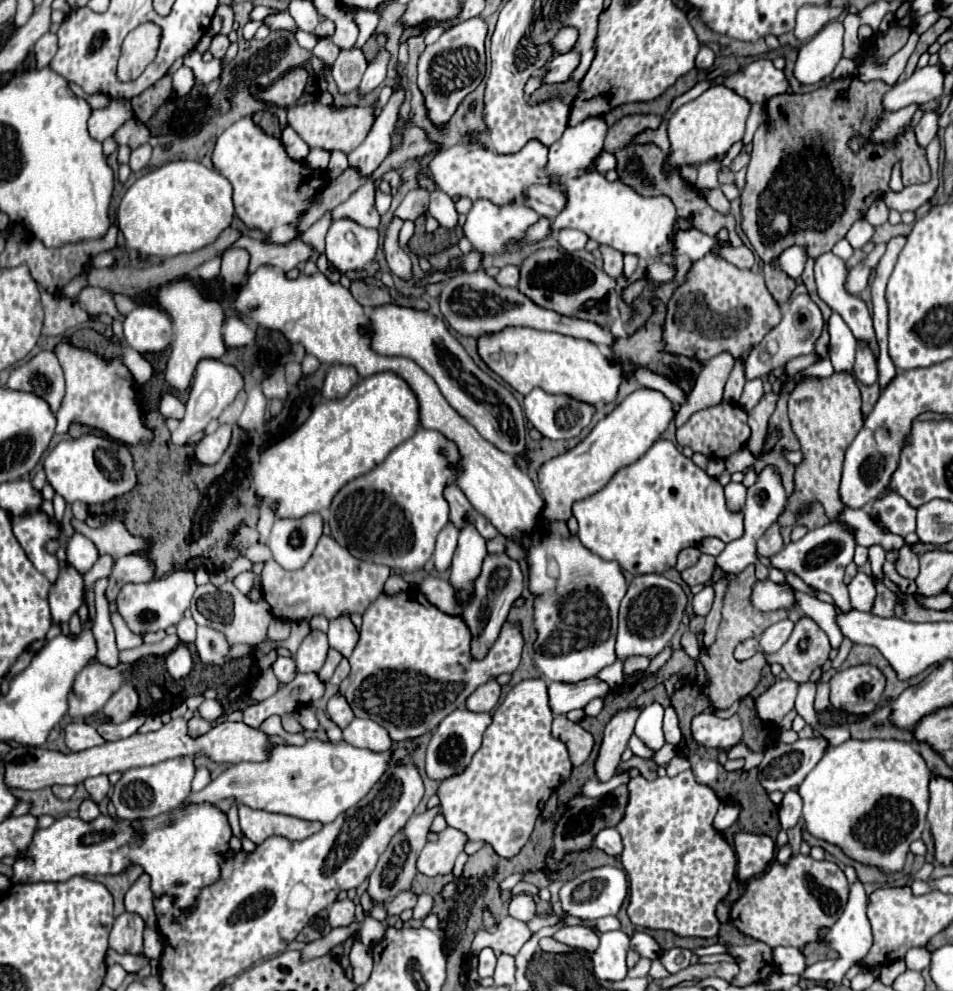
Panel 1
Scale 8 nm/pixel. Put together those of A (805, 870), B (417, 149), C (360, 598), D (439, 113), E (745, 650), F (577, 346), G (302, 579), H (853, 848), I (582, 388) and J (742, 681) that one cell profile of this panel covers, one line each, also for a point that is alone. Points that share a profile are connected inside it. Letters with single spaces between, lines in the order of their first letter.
A
B
C G
D
E
F I
H
J

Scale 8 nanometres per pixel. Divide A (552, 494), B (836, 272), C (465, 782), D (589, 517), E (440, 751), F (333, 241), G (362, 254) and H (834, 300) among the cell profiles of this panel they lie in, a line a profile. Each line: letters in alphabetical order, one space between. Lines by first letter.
A
B H
C
D
E
F G

